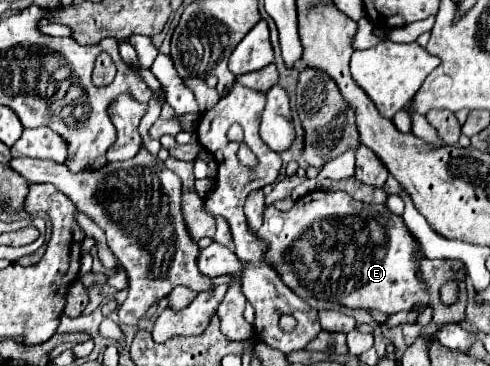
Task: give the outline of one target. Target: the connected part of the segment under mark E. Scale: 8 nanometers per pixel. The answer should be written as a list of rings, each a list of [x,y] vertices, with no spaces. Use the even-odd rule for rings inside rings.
[[[314,190],[298,198],[290,212],[280,212],[274,206],[266,206],[264,224],[258,230],[258,236],[268,244],[268,262],[274,270],[280,272],[288,288],[292,288],[300,298],[318,298],[338,302],[348,308],[362,310],[380,310],[386,314],[396,314],[400,310],[412,310],[418,302],[424,302],[434,308],[436,322],[458,322],[464,320],[468,306],[468,294],[464,286],[464,270],[460,260],[428,260],[420,256],[416,260],[416,250],[420,248],[414,236],[408,232],[404,220],[394,216],[386,206],[356,202],[346,192],[326,192]],[[416,264],[420,266],[420,276],[416,276]],[[446,280],[460,280],[460,300],[454,306],[444,306],[440,302],[438,290]]]

